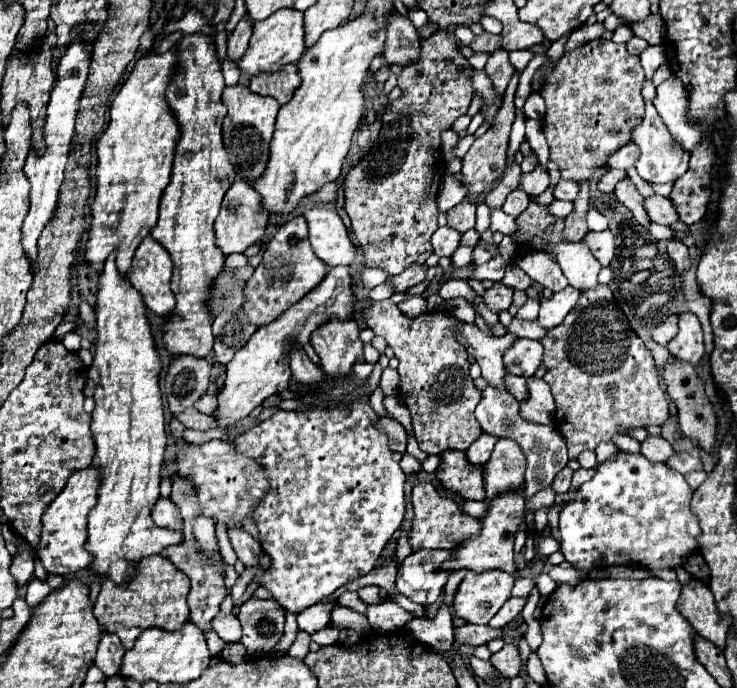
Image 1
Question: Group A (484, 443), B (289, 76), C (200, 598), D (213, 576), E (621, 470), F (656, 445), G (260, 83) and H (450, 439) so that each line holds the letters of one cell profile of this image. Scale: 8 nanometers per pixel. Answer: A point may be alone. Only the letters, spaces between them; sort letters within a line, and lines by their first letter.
A
B G
C D
E
F
H

